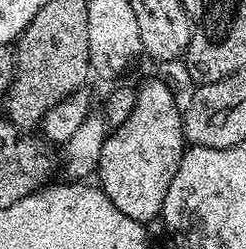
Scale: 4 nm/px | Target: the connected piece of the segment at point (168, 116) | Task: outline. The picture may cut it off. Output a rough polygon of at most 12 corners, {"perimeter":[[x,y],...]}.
{"perimeter":[[162,79],[139,84],[107,136],[97,184],[150,223],[187,148]]}

